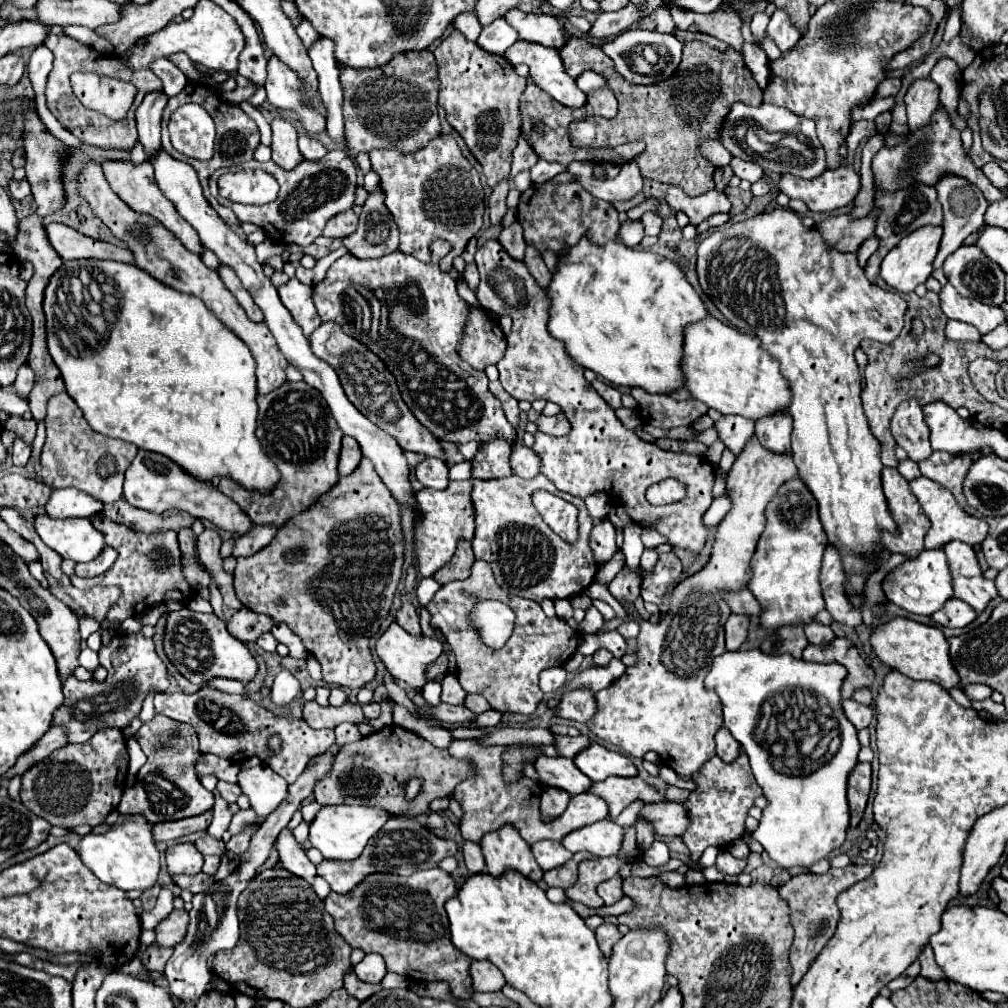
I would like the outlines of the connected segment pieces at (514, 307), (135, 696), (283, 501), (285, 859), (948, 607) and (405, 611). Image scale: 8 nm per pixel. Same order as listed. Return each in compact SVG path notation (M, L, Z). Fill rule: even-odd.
M489 239L485 245L477 247L475 263L481 273L477 291L479 303L497 315L509 315L513 319L507 351L497 363L501 385L519 401L547 399L557 403L571 423L571 433L566 436L553 437L542 432L534 435L533 451L541 457L541 473L559 491L577 497L587 497L599 489L607 491L635 521L659 521L657 531L673 549L699 553L709 533L709 527L701 519L713 501L715 475L711 463L707 463L703 455L663 451L655 443L641 441L633 431L621 425L615 411L607 407L603 397L587 383L583 375L585 369L573 363L565 355L563 343L547 333L545 291L535 283L527 267L513 259L497 239ZM667 477L687 483L687 495L677 503L653 507L647 503L645 491L649 485Z
M115 633L109 645L101 646L98 655L100 664L107 664L108 675L103 683L79 681L73 675L63 681L65 701L55 709L51 727L63 727L69 743L85 743L103 727L123 729L135 715L139 715L147 691L153 689L163 693L169 687L165 663L157 657L153 641L145 639L141 633Z
M285 381L281 387L267 395L257 395L259 417L255 435L261 439L261 447L275 463L281 479L273 491L259 493L239 487L233 479L221 479L219 489L231 497L253 523L281 523L289 521L297 513L309 509L319 495L329 491L337 475L337 457L343 431L339 431L323 395L305 381Z
M285 827L277 835L275 849L277 849L279 861L281 861L281 865L285 869L289 869L293 875L303 877L309 883L313 881L313 877L315 877L315 865L309 861L309 857L301 849L301 845L297 843L297 839L293 837L293 831L289 827Z
M955 597L947 599L943 609L939 609L939 611L935 611L935 615L931 615L931 619L943 627L965 627L975 617L977 617L977 613L967 603L955 599Z
M403 603L401 609L397 609L395 619L397 619L397 623L399 623L405 631L409 631L411 635L421 635L419 615L417 615L417 609L415 609L411 603Z

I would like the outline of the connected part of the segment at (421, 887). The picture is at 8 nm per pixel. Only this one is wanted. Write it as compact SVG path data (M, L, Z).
M441 869L415 871L403 877L403 885L399 875L375 873L367 875L367 879L347 895L331 891L325 899L325 909L335 919L337 933L351 947L383 955L387 971L401 973L413 981L443 979L451 985L455 997L469 999L473 993L469 975L471 959L453 947L449 921L443 909L445 901L455 893L457 887L453 877Z

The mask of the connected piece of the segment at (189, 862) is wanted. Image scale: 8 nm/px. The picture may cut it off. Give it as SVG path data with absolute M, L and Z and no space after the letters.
M177 843L165 851L171 875L197 875L203 867L203 855L193 843Z

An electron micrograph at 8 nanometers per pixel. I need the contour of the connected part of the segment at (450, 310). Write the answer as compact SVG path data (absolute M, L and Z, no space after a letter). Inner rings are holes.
M401 251L389 253L379 259L359 259L355 255L339 257L329 269L321 283L313 287L313 303L321 321L339 323L341 329L365 343L375 355L379 355L389 371L395 375L399 391L407 407L413 411L417 421L425 425L439 441L469 443L489 441L497 435L515 441L515 431L503 415L501 403L487 389L487 375L473 371L457 353L457 345L463 339L463 327L469 319L471 305L461 299L455 291L455 279L439 271L435 263L423 263Z

